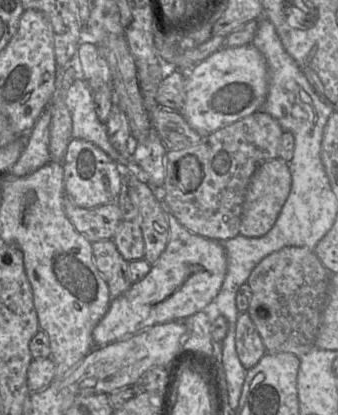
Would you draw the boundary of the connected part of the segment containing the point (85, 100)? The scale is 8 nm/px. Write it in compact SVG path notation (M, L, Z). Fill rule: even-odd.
M83 77L67 90L65 103L72 118L72 138L93 143L121 168L128 166L132 157L123 157L109 142L106 125L99 121L95 111L93 90Z

